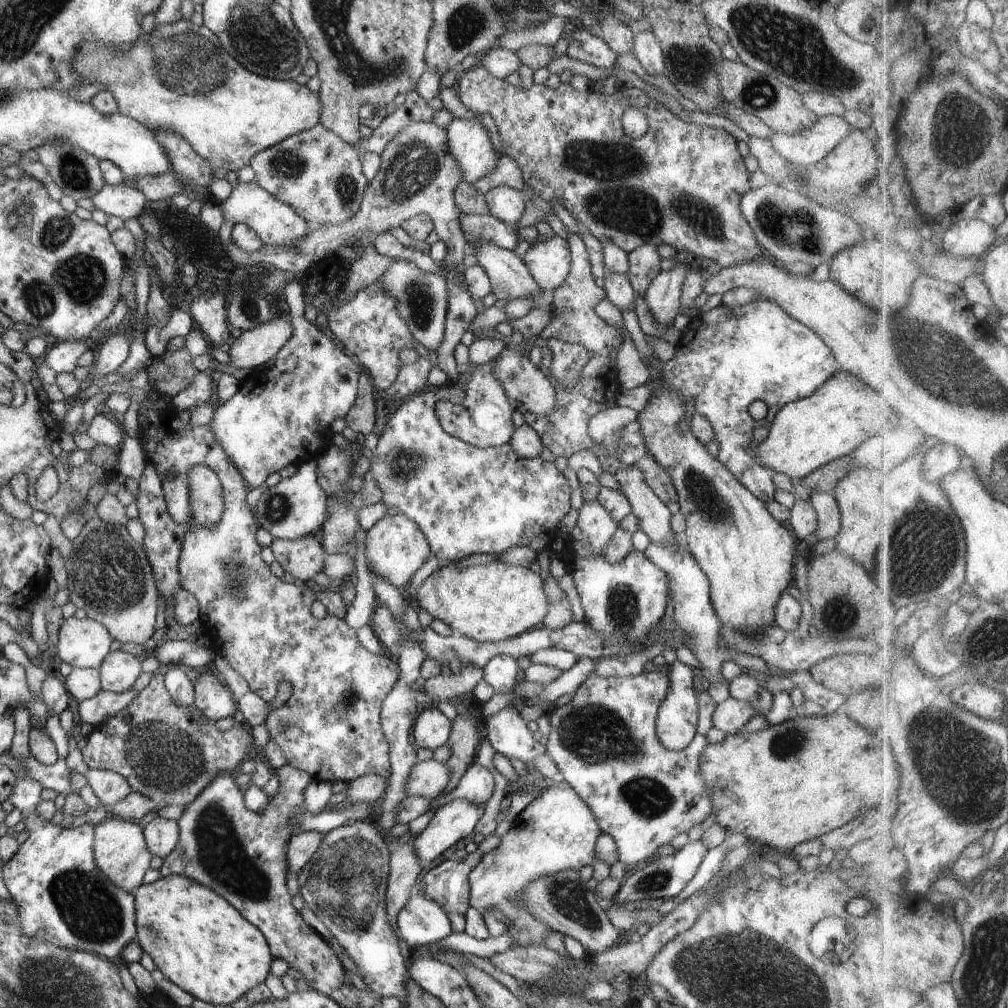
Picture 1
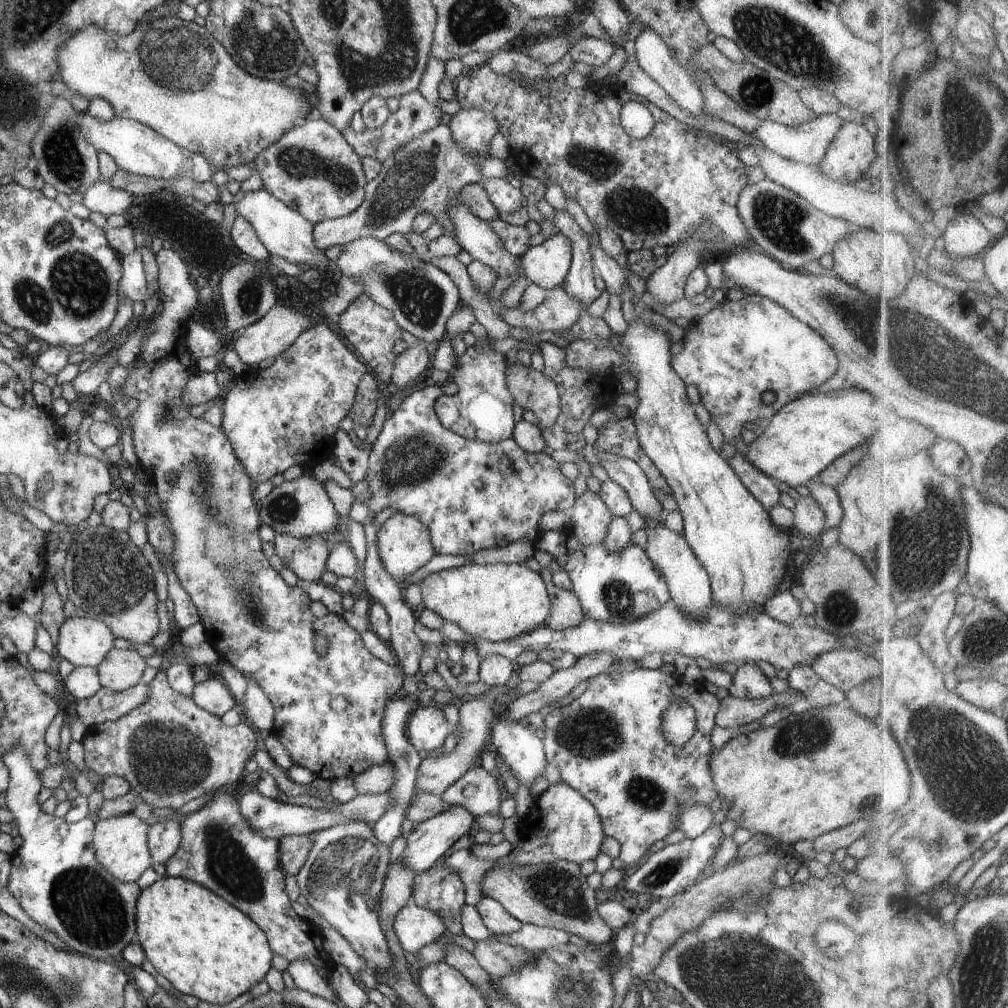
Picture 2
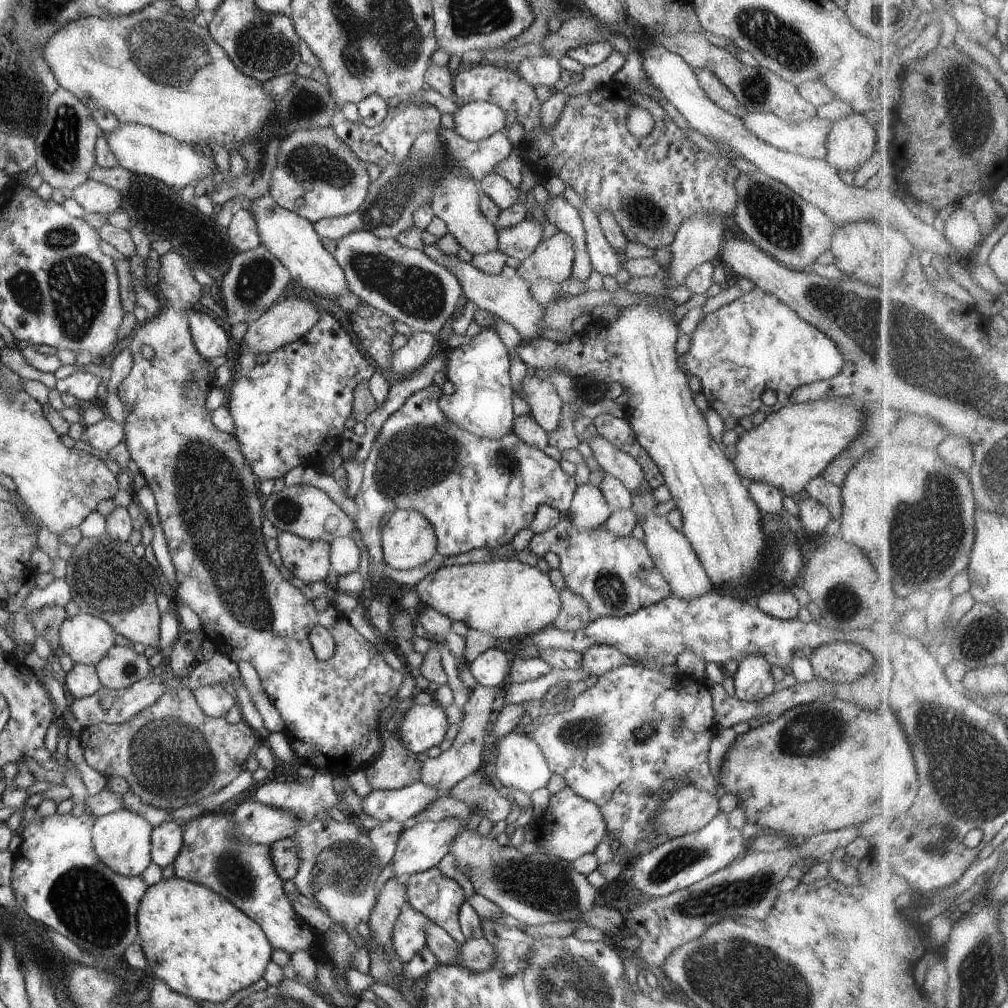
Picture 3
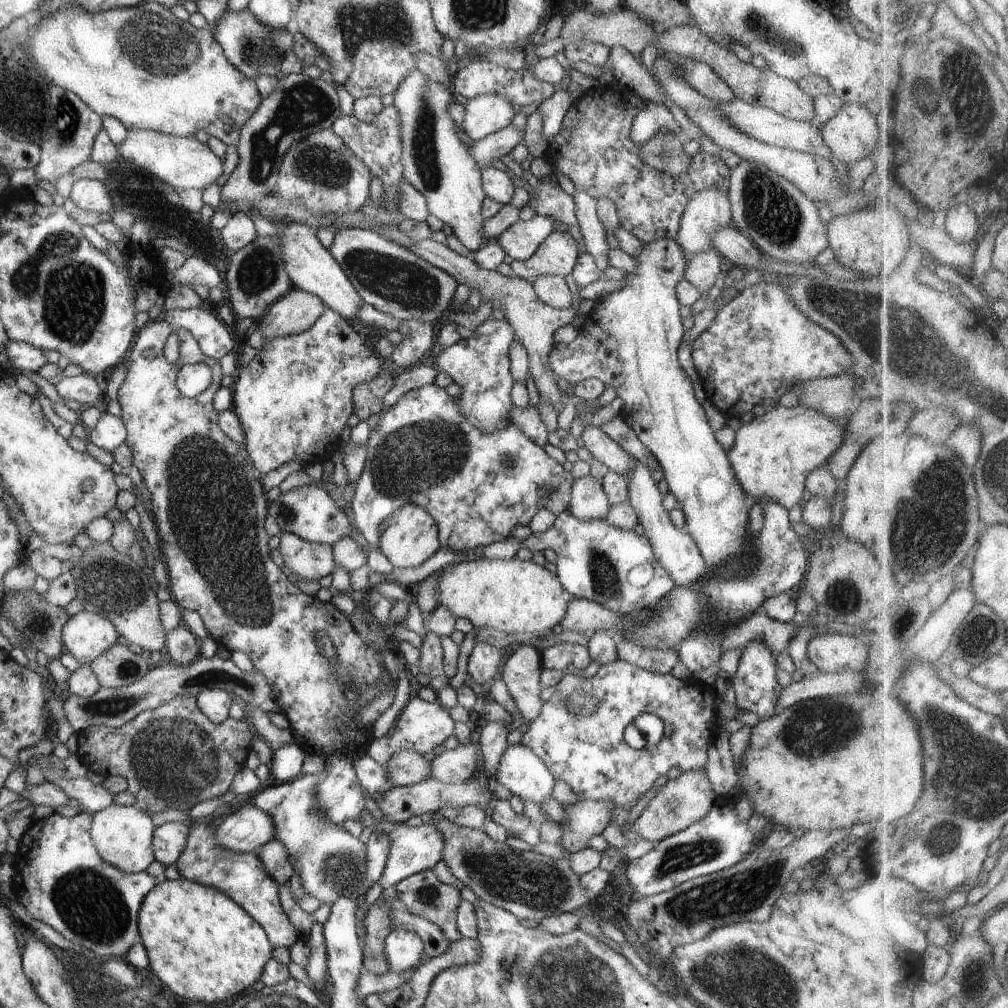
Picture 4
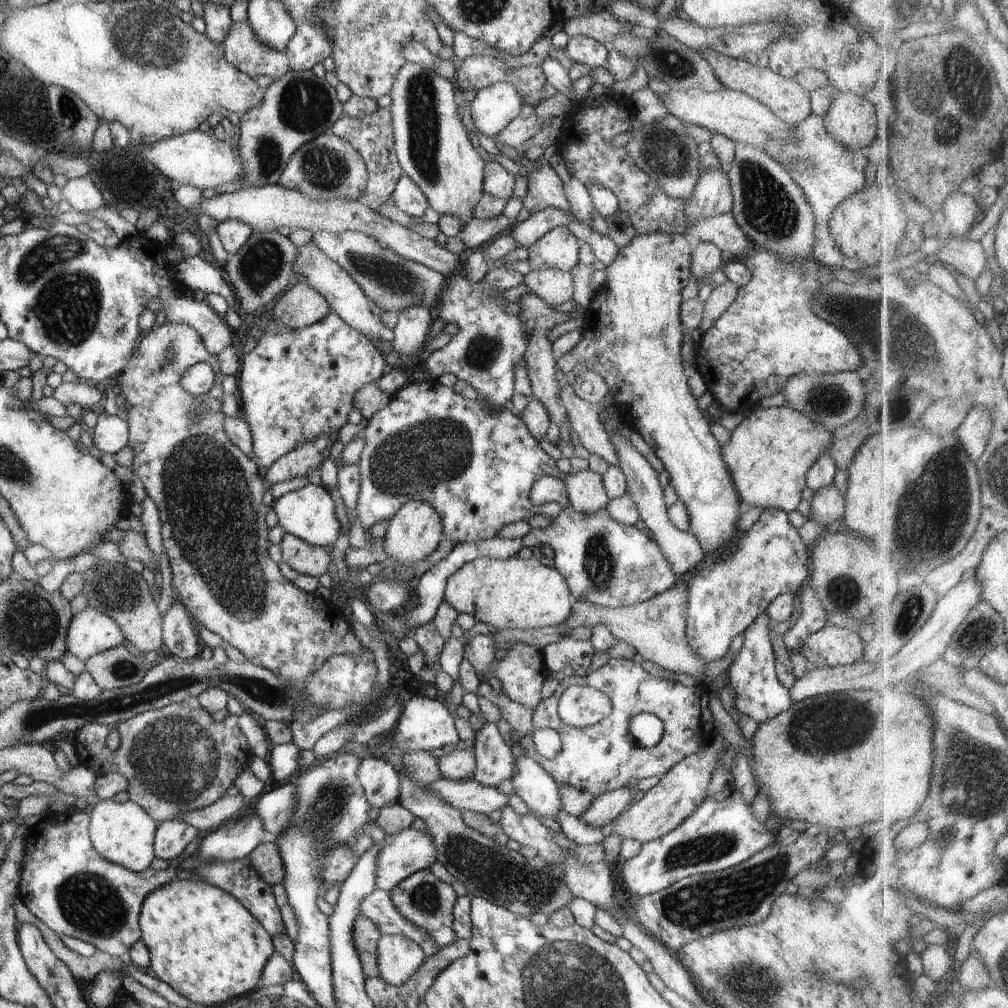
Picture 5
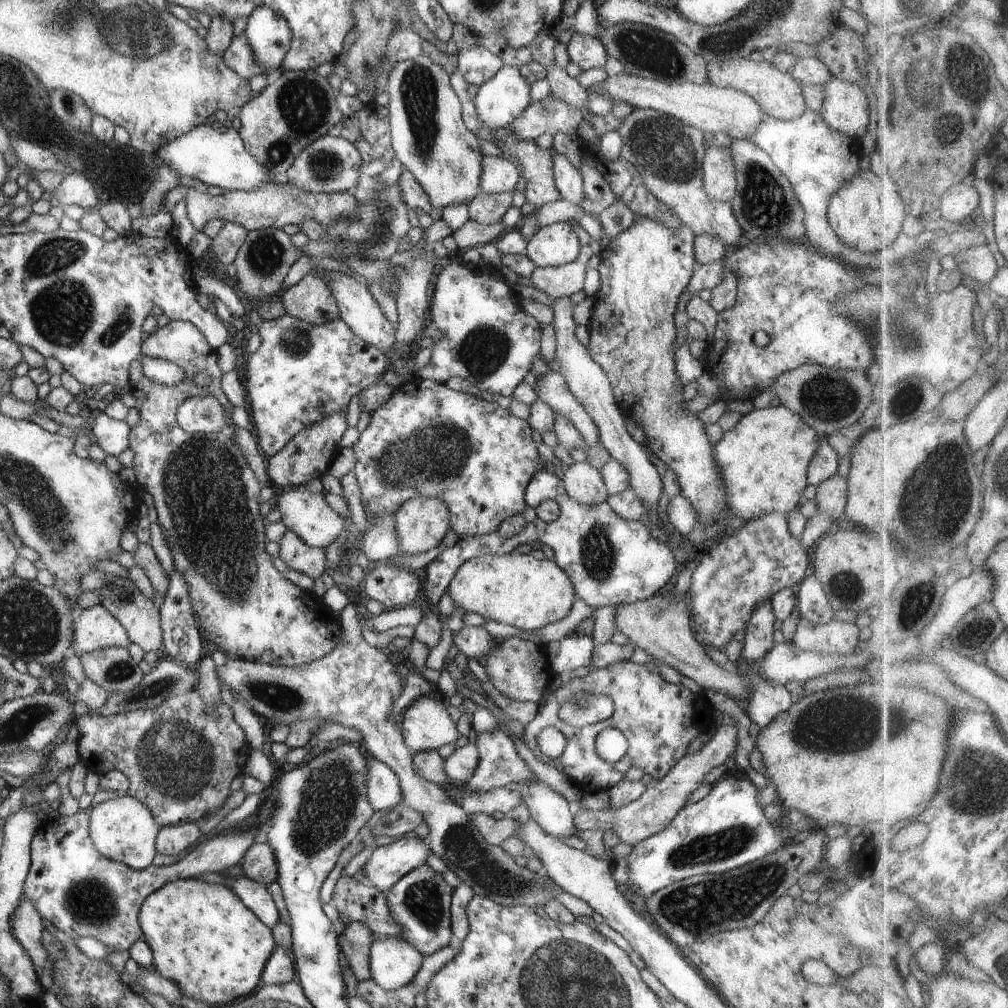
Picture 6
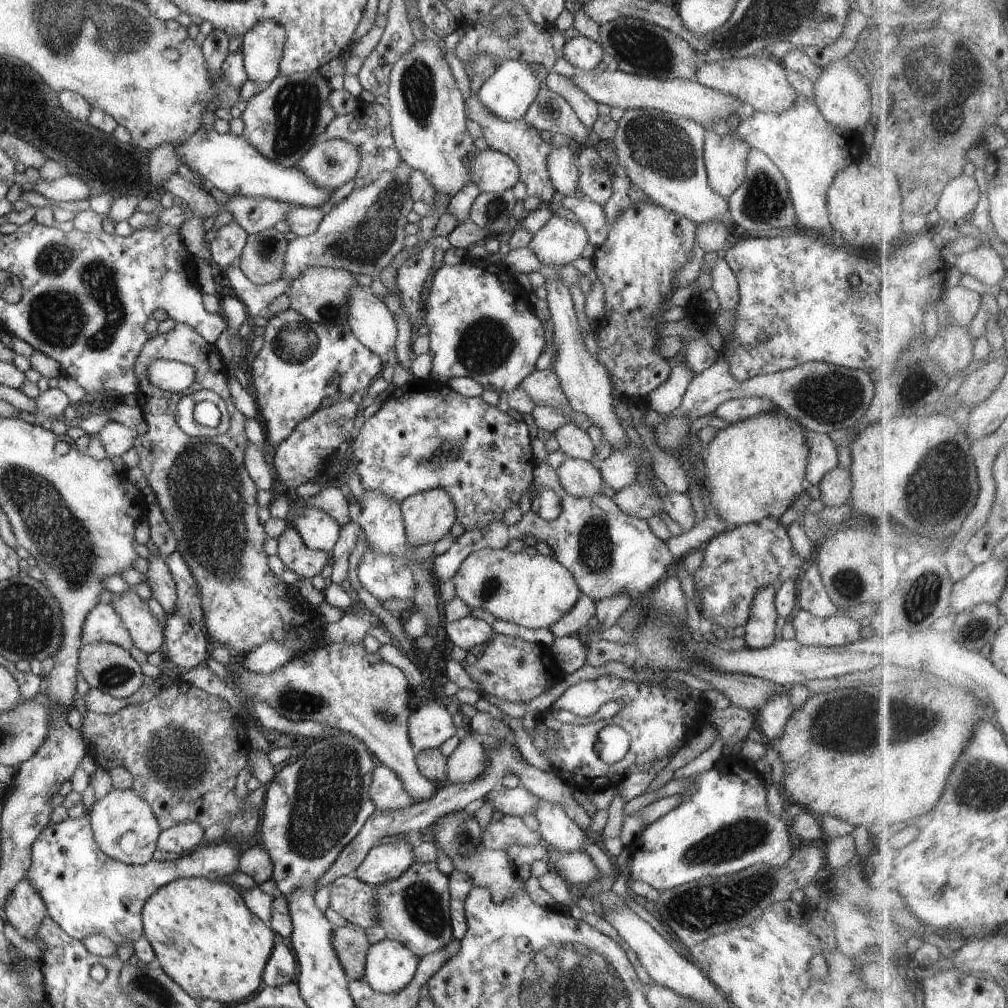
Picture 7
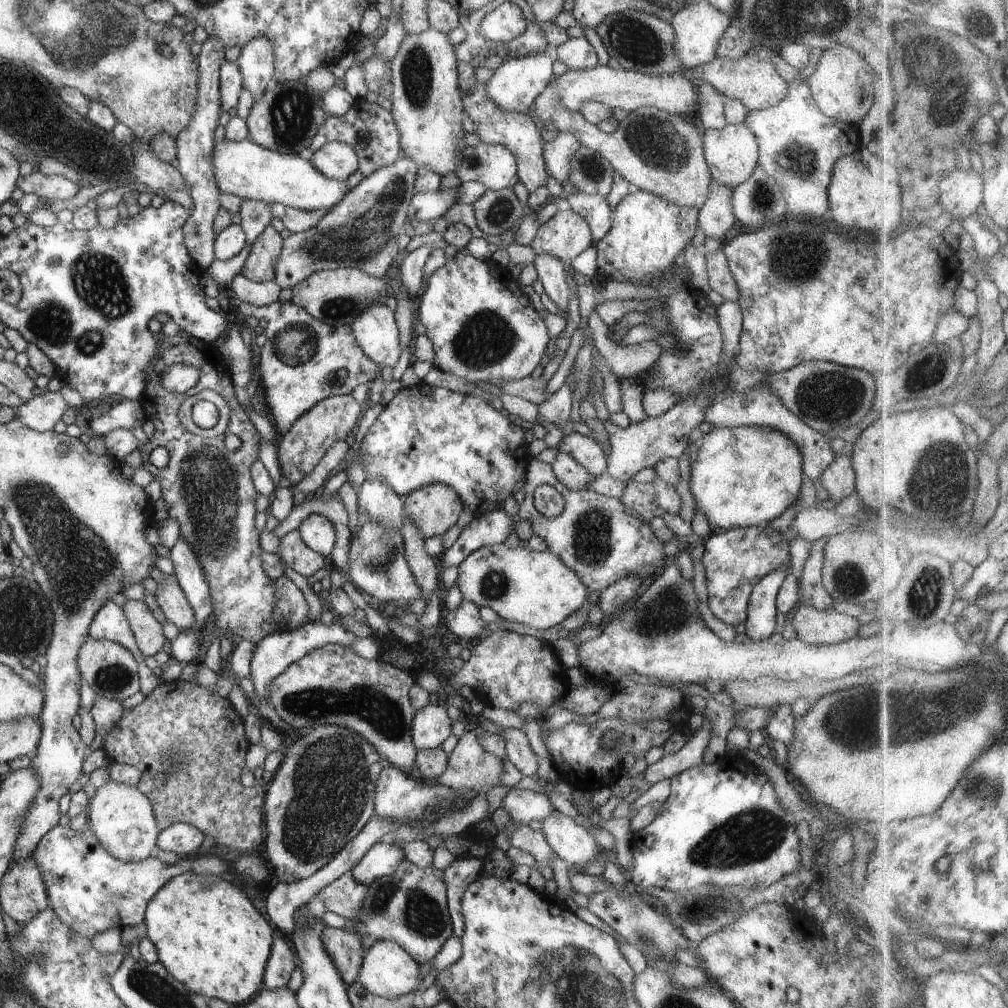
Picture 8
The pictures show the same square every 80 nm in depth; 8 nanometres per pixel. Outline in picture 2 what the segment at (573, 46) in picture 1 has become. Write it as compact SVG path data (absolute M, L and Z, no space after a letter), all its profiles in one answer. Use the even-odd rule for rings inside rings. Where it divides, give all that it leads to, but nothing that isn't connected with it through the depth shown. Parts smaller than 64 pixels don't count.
M584 36L568 49L567 59L584 62L595 69L610 60L615 50L616 46L608 40Z

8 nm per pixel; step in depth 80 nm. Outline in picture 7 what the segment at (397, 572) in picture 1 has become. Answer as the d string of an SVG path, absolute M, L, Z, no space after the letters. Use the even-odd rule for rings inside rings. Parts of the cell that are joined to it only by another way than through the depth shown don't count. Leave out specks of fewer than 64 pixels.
M442 489L413 494L400 504L405 538L412 547L434 545L456 522L451 496Z

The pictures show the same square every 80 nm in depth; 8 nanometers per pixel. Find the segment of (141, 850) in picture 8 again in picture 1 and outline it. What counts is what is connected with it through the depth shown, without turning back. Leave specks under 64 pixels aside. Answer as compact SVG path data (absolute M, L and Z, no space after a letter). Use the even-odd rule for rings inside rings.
M109 816L95 825L94 832L93 855L97 868L104 873L104 876L112 884L131 893L142 884L144 873L150 868L150 860L153 857L148 850L139 823L121 817Z

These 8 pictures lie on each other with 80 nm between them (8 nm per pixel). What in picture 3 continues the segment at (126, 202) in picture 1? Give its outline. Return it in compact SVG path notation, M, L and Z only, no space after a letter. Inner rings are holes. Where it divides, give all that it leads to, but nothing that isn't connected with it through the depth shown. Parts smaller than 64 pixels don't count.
M88 179L84 184L74 189L71 196L88 213L111 215L119 210L122 202L120 191L107 184Z

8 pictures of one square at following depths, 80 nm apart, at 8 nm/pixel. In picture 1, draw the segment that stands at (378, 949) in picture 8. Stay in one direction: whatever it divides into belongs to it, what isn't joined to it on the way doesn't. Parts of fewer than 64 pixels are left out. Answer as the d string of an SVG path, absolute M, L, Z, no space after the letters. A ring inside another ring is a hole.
M422 891L409 897L408 902L397 914L395 925L413 953L422 948L436 947L442 938L453 932L447 910L444 910L440 903L428 898Z

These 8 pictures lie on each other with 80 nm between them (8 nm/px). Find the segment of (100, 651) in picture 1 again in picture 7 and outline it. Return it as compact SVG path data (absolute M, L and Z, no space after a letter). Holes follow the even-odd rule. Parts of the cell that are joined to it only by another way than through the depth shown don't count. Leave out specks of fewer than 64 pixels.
M98 603L89 610L81 630L82 646L101 642L112 643L126 650L133 646L128 629L110 603Z

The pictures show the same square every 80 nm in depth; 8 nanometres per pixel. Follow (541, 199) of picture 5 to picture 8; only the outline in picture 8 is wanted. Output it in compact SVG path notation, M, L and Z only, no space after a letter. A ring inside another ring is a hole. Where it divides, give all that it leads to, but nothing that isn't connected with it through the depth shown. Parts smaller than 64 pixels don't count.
M460 60L457 63L458 86L460 86L460 98L466 114L474 123L474 132L480 136L480 140L485 144L506 146L516 158L517 174L519 182L528 190L534 193L540 186L546 187L548 178L546 162L543 158L544 140L538 126L528 113L508 112L502 110L492 98L488 98L486 84L477 81L476 69L466 62Z

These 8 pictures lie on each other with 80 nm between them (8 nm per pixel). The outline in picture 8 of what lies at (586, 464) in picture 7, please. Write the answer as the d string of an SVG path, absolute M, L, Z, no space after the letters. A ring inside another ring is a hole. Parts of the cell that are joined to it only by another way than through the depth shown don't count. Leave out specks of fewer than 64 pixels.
M558 452L556 458L549 464L554 472L554 477L559 481L561 488L565 490L587 490L586 486L596 480L584 466L566 454Z

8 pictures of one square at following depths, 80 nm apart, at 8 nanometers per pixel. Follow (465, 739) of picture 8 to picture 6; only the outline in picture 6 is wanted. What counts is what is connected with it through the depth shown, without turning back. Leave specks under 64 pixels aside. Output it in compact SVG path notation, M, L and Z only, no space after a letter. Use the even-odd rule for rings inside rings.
M472 741L453 752L445 759L443 766L450 782L467 783L474 774L478 759L479 752Z

